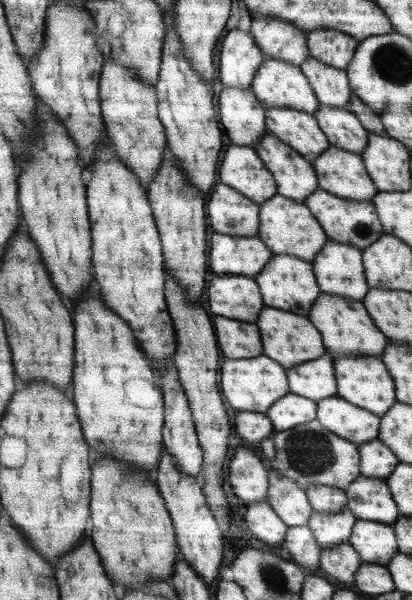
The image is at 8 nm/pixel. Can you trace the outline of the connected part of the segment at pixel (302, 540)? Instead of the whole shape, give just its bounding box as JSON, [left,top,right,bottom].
[284,525,320,566]

